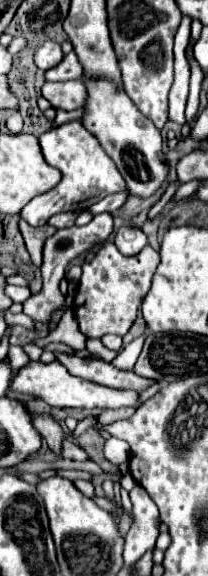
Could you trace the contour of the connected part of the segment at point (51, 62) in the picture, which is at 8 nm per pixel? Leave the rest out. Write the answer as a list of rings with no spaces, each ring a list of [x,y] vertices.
[[[45,42],[37,52],[35,52],[35,64],[41,68],[41,70],[49,70],[53,66],[57,66],[63,58],[63,52],[61,52],[61,46],[57,42]]]

